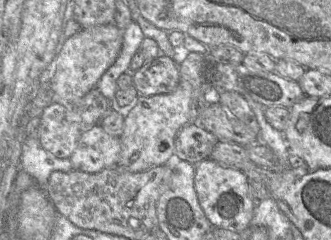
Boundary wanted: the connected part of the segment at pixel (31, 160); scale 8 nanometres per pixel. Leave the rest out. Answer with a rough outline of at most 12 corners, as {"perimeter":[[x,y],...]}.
{"perimeter":[[34,138],[22,145],[21,167],[39,186],[53,171],[73,170]]}

